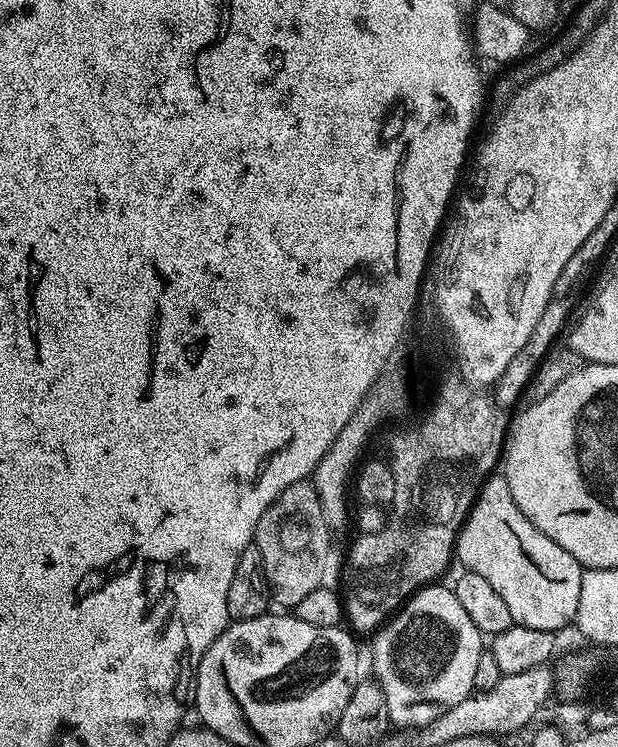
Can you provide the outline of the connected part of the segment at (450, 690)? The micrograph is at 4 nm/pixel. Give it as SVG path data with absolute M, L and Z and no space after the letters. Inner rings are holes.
M433 582L417 589L371 637L374 683L384 695L388 719L395 727L397 724L400 728L423 730L474 692L474 673L486 644L478 626L470 622L465 608L459 604L455 591L451 587L443 588L441 584Z

